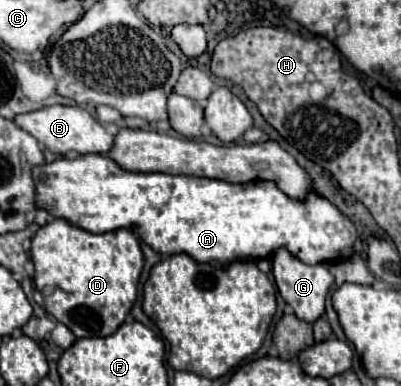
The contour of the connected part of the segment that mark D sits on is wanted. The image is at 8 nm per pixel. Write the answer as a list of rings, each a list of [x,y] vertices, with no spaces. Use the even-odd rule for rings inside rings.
[[[63,218],[39,228],[31,240],[35,264],[35,288],[45,298],[45,310],[65,324],[77,338],[109,336],[129,314],[143,270],[143,252],[135,234],[127,228],[91,234]]]

